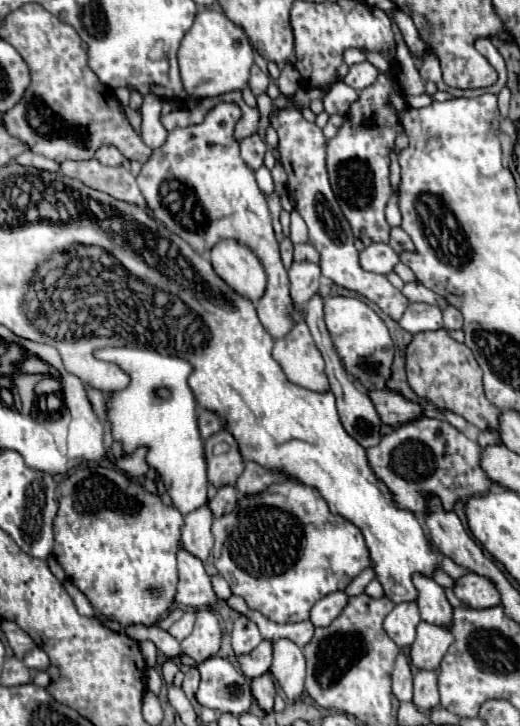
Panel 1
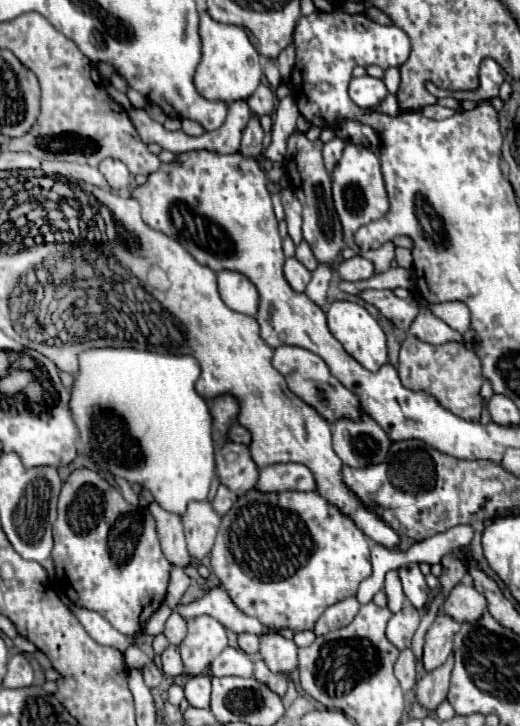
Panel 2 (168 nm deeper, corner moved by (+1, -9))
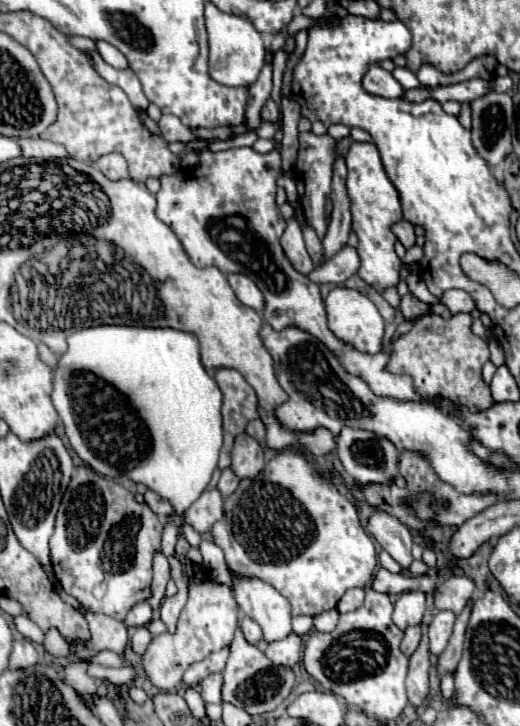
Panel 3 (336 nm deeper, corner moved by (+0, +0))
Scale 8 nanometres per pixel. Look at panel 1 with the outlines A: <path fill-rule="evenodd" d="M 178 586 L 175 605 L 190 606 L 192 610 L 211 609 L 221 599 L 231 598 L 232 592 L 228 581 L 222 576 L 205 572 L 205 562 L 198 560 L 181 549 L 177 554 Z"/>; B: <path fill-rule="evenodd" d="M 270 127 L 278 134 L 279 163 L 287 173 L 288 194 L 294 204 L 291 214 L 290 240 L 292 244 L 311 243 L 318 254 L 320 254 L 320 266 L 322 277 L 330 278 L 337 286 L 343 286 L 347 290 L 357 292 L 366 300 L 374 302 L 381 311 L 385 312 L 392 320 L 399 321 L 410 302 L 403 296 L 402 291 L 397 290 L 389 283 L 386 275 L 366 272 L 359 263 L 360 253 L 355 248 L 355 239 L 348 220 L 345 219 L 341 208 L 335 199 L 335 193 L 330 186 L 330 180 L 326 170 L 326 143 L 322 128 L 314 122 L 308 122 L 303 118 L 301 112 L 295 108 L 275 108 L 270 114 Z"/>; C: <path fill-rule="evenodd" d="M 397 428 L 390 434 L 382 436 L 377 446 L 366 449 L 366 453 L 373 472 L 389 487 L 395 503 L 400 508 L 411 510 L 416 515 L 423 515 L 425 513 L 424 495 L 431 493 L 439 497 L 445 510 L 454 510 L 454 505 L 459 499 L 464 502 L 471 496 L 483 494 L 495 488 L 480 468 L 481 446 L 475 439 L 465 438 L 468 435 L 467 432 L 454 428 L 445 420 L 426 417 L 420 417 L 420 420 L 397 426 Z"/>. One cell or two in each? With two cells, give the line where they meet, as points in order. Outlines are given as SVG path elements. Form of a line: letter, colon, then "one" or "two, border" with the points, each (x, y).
A: two, border (212, 574), (212, 589), (220, 598)
B: two, border (293, 209), (300, 215), (306, 226), (309, 242)
C: one

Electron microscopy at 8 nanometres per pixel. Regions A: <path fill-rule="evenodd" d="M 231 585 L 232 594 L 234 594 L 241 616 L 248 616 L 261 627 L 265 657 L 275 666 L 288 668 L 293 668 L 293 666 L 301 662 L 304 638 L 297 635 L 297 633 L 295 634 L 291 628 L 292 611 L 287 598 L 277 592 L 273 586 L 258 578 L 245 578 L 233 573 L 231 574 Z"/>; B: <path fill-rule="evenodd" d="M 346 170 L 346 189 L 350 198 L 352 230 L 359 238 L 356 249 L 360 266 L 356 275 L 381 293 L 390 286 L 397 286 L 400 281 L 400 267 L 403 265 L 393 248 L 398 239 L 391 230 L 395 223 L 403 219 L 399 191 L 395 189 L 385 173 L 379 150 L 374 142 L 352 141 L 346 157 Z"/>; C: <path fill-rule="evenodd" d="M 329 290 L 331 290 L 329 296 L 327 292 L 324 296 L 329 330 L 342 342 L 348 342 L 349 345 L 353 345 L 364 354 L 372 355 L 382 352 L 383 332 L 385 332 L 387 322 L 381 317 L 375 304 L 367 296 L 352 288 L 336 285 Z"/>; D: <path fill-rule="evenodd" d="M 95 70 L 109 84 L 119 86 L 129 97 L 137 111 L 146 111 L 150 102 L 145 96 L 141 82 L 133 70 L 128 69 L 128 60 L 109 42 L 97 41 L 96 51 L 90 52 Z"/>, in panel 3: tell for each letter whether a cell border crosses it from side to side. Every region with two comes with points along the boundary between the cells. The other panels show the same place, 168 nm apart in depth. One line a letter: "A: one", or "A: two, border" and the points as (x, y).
A: two, border (293, 633), (278, 639), (264, 644)
B: one
C: one
D: two, border (95, 51), (110, 65), (118, 69), (127, 69)

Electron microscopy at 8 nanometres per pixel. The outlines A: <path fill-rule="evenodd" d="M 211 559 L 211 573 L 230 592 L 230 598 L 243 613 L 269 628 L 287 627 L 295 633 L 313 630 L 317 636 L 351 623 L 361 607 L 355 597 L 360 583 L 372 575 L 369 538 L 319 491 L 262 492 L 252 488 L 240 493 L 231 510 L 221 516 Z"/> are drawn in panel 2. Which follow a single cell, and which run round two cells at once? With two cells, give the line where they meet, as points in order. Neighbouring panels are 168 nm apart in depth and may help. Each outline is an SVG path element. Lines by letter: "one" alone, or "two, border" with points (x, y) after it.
A: two, border (354, 597), (348, 596), (332, 604), (317, 619), (313, 630)

